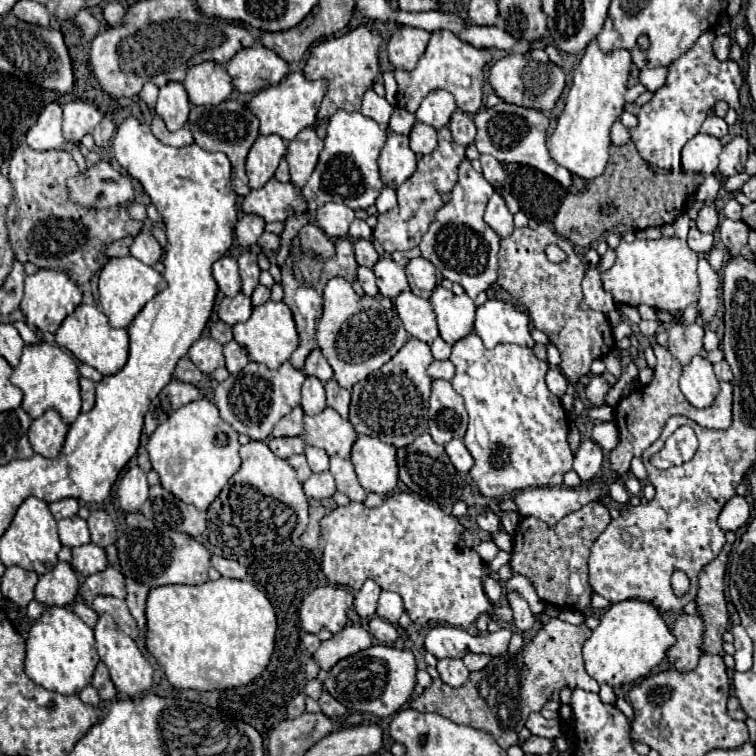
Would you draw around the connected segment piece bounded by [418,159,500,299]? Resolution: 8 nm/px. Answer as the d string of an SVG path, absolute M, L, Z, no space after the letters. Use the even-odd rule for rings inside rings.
M464 159L458 165L458 181L450 193L450 199L444 201L444 205L436 211L432 225L428 227L418 245L422 257L428 259L442 273L442 277L460 283L472 299L478 293L488 291L498 277L500 237L482 219L484 207L492 193L492 185L482 177L482 173L474 171L468 159Z

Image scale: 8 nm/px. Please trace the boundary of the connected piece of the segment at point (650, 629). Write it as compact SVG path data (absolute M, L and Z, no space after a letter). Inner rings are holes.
M628 599L614 603L600 619L600 625L592 631L582 647L584 669L600 685L608 683L610 687L634 683L644 679L652 667L660 665L666 657L668 647L674 643L670 629L666 627L662 613L644 601Z

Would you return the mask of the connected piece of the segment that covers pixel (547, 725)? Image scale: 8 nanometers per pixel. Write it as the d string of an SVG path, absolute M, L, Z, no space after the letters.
M530 713L528 721L526 721L526 727L528 727L534 735L540 735L540 737L546 737L546 739L554 739L554 737L562 735L560 721L558 721L558 719L548 721L548 719L544 719L540 713Z

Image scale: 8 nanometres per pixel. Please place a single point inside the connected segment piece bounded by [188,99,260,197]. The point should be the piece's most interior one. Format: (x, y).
(230, 127)

